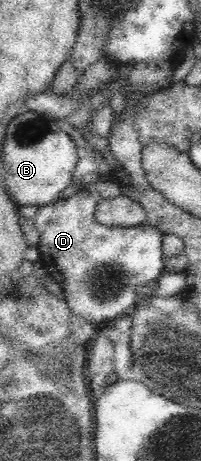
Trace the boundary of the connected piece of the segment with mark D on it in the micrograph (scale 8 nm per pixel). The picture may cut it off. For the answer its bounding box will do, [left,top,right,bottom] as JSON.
[31,169,166,325]

